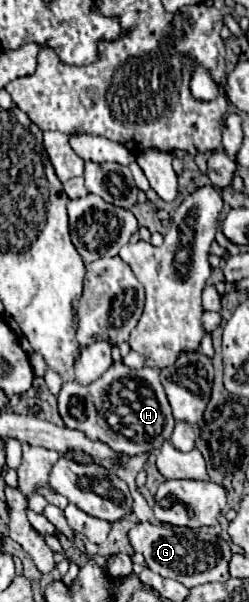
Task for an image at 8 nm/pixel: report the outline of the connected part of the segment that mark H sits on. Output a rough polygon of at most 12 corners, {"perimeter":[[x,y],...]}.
{"perimeter":[[111,366],[65,382],[67,428],[127,456],[157,450],[175,420],[159,374]]}

